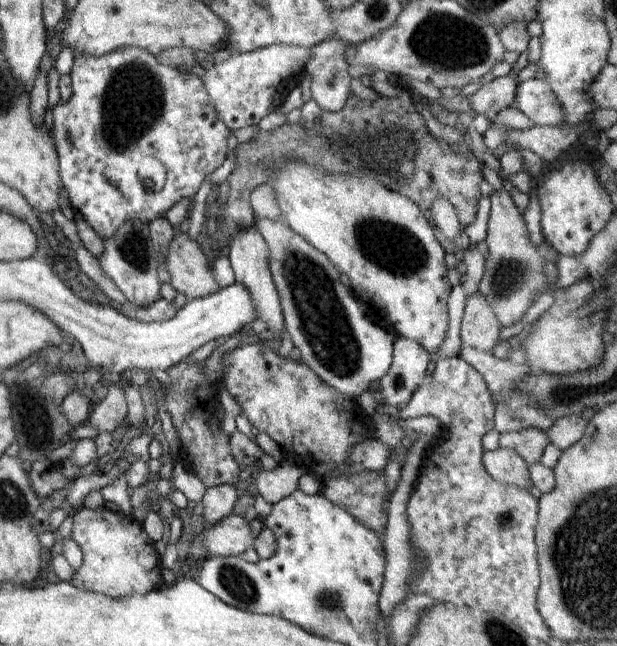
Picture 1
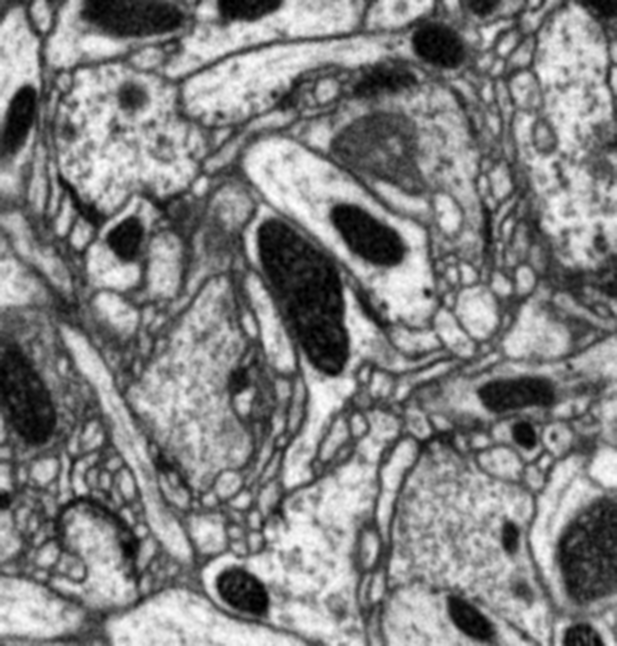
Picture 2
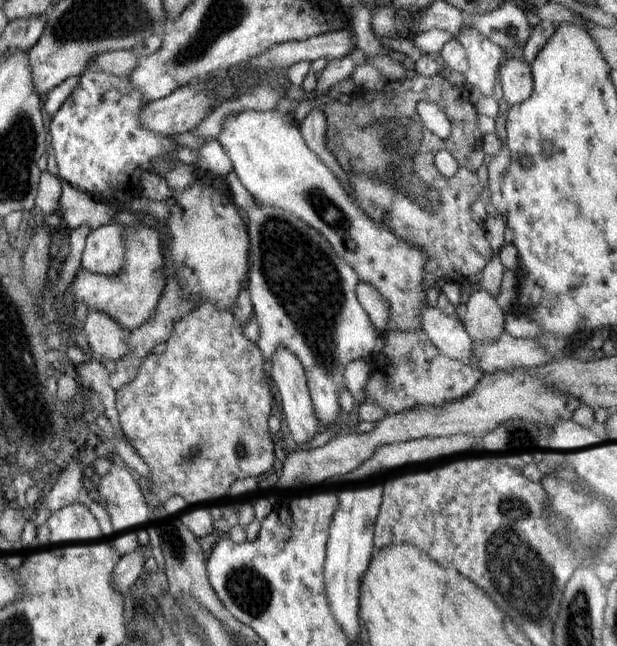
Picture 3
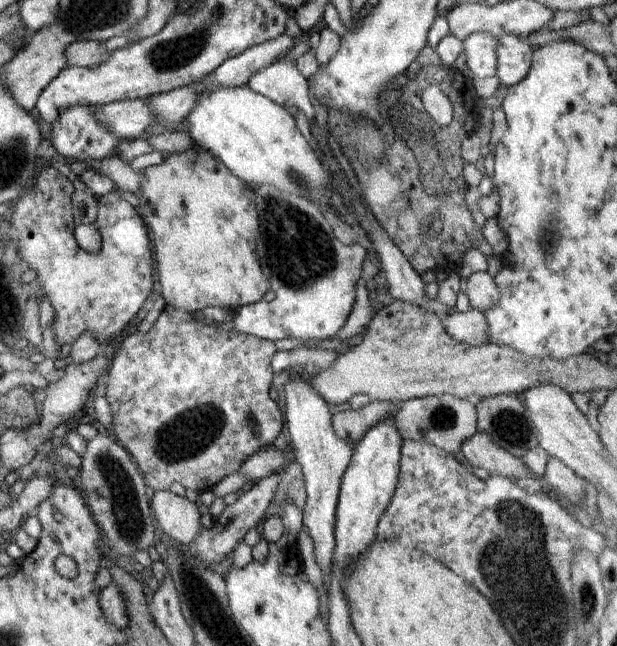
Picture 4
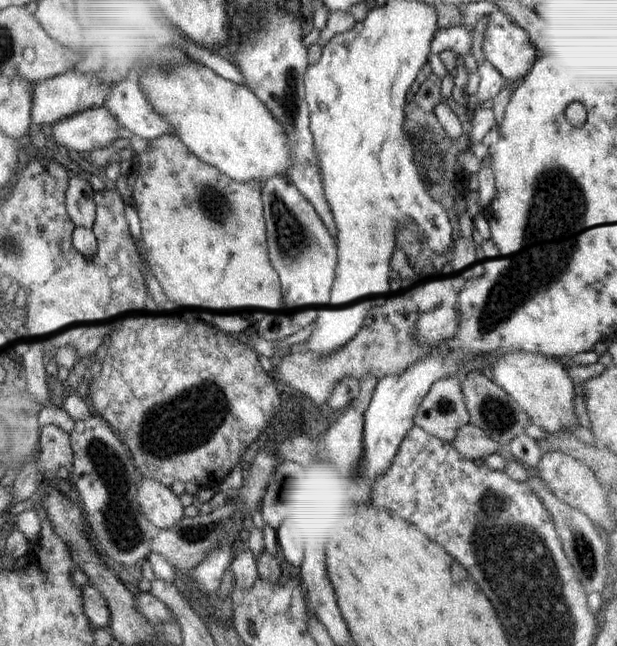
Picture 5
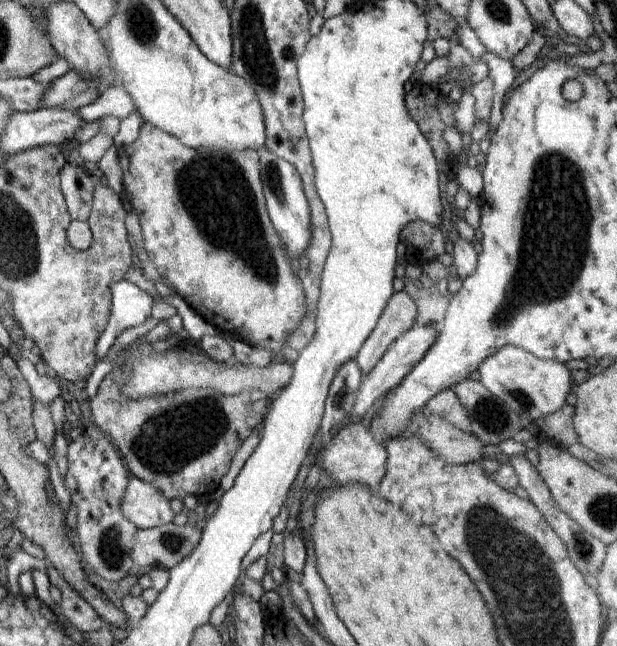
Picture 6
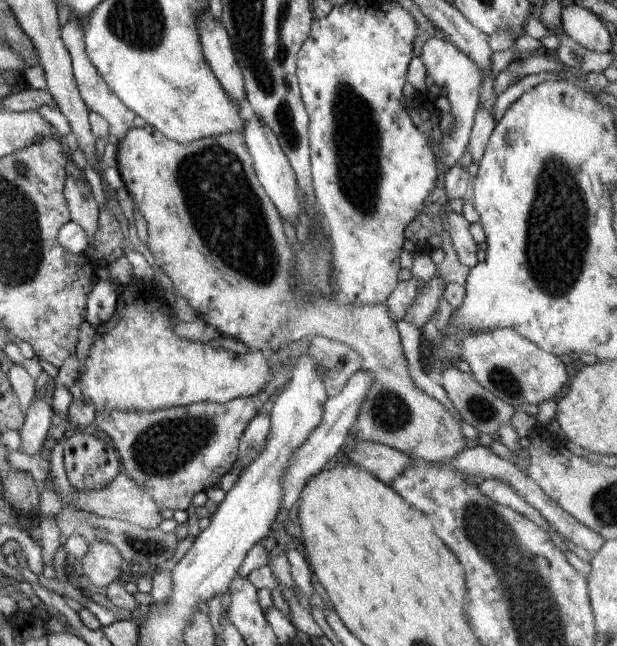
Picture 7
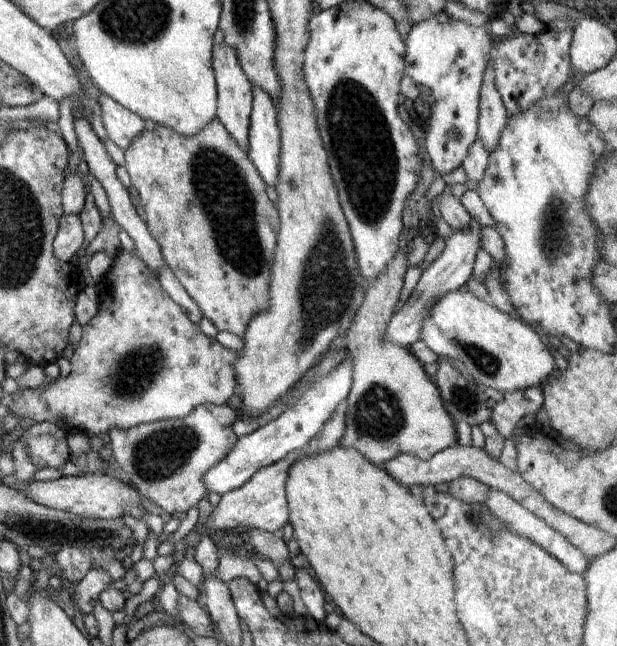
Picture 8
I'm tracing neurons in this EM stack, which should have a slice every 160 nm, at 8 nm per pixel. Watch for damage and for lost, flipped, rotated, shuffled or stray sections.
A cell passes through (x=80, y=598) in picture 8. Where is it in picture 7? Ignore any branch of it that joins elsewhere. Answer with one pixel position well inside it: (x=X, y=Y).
(x=103, y=563)

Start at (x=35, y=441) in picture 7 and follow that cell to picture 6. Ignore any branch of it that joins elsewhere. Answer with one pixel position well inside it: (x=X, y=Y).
(x=44, y=389)

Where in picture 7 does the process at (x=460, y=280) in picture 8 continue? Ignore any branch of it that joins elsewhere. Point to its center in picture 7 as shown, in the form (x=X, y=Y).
(x=426, y=305)

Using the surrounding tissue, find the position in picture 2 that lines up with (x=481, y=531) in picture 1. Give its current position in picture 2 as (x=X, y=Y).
(x=481, y=531)

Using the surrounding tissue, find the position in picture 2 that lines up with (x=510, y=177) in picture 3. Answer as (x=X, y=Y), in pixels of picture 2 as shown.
(x=508, y=166)

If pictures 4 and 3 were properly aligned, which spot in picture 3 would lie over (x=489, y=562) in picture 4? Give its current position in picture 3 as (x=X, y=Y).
(x=486, y=548)

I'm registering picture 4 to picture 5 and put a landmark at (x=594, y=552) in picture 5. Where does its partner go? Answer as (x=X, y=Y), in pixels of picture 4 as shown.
(x=595, y=558)

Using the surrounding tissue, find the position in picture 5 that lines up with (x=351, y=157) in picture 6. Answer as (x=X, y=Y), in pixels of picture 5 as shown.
(x=353, y=168)

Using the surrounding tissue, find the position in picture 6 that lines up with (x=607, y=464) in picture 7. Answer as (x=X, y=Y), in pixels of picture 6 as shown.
(x=607, y=464)

